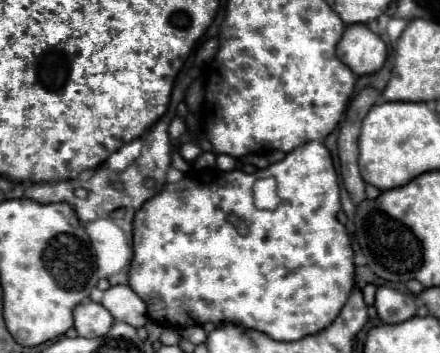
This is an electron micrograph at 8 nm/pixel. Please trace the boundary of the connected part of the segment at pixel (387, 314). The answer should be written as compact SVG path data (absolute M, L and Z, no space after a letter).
M380 286L376 290L376 302L374 302L378 316L384 324L398 324L404 320L410 320L416 316L416 304L412 296L406 296L394 288Z

